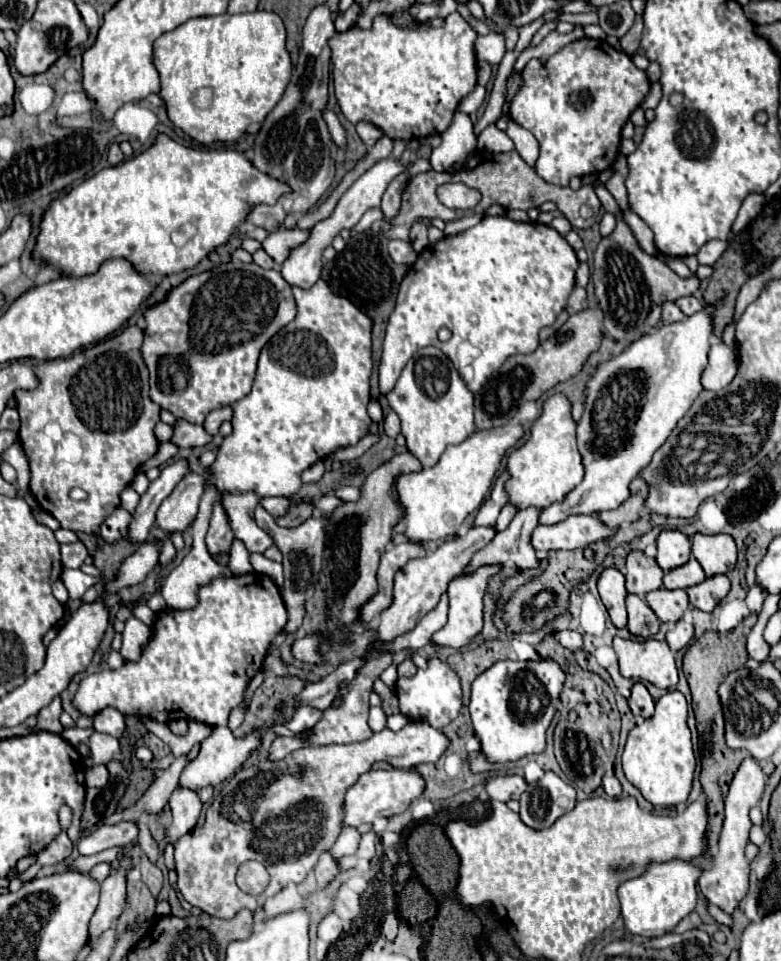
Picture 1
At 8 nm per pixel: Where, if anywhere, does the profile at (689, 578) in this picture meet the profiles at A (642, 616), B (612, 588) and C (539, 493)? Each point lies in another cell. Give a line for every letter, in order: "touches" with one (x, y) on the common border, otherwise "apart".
A: apart
B: apart
C: apart

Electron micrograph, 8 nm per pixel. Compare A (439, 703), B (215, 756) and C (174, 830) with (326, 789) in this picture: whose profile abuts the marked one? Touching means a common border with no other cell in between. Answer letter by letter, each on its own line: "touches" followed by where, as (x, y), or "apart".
A: touches (426, 723)
B: touches (235, 772)
C: touches (185, 833)

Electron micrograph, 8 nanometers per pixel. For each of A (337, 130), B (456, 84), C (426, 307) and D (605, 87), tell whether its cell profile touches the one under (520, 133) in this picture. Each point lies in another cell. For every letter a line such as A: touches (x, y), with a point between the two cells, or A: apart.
A: apart
B: apart
C: apart
D: touches (532, 135)

